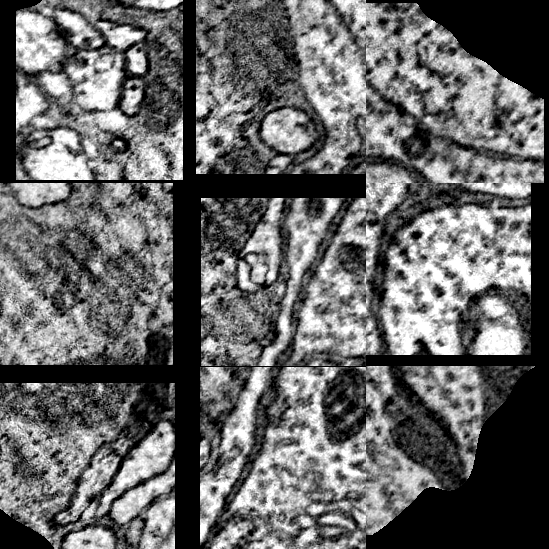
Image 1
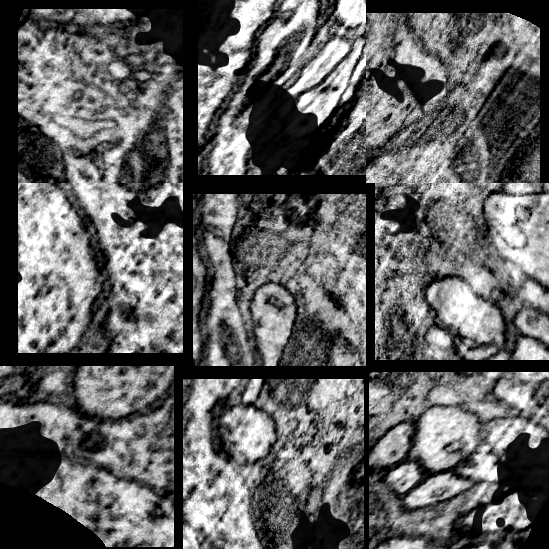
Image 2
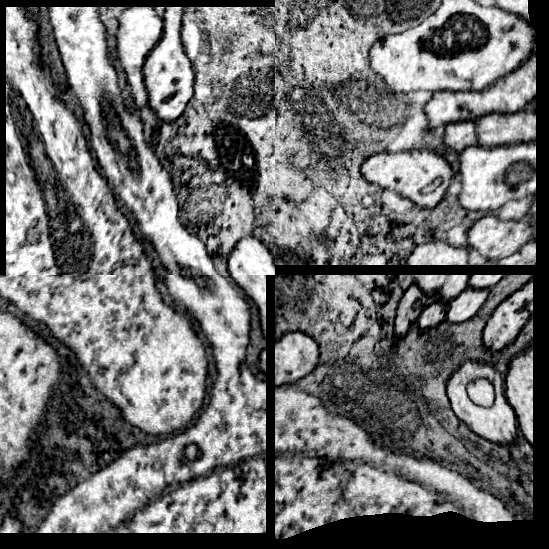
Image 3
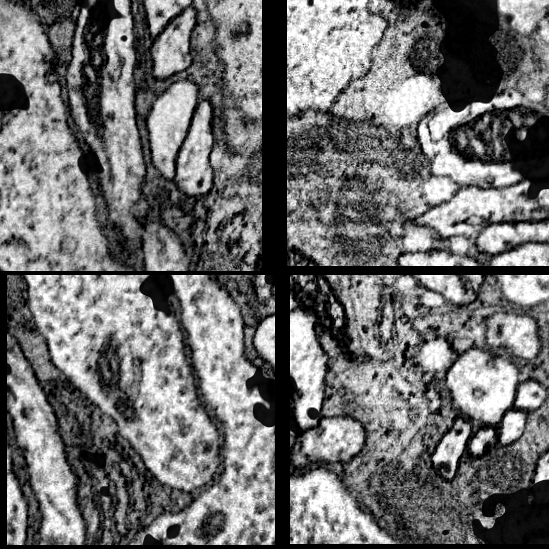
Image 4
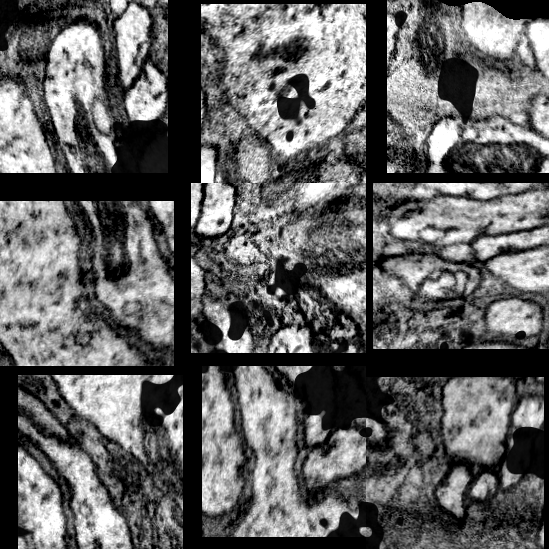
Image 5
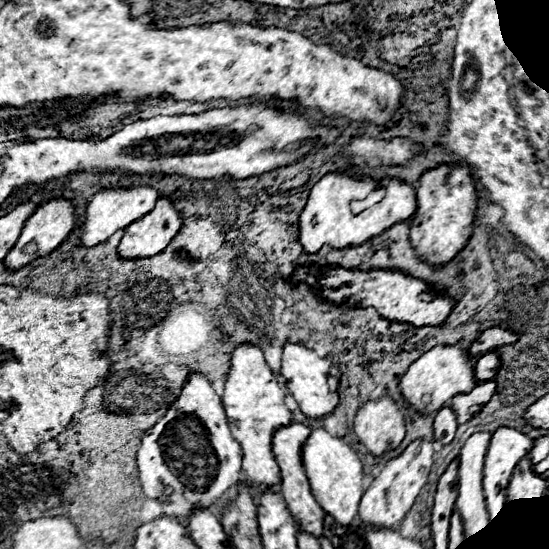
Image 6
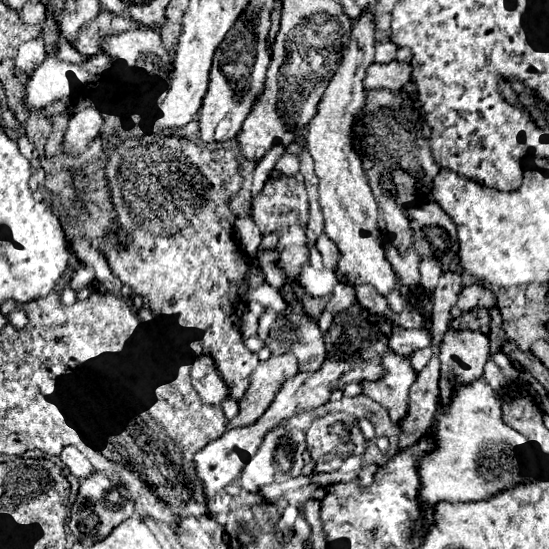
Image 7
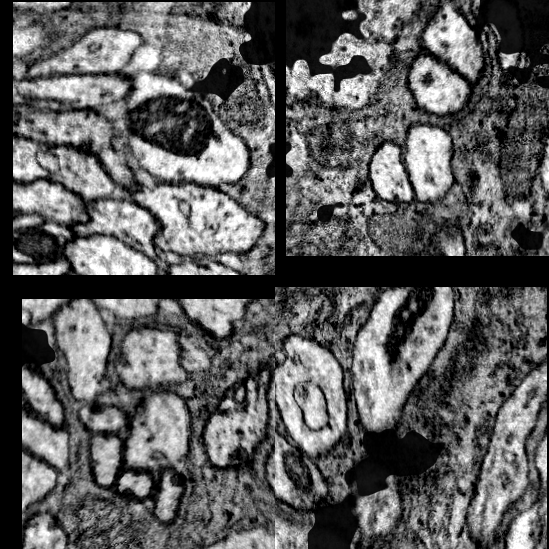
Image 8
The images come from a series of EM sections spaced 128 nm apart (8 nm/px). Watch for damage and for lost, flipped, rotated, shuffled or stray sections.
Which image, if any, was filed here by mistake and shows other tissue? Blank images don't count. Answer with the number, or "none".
7

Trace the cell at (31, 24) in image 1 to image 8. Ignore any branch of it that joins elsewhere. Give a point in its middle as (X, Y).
(151, 357)

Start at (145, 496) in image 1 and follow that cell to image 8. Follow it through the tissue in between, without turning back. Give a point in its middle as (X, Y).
(428, 164)

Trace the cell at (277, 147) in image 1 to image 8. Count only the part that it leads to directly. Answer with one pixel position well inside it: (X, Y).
(277, 468)

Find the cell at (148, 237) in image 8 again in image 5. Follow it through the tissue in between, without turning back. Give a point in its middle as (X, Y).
(547, 235)

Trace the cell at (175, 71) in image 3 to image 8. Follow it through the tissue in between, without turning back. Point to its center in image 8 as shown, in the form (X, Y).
(388, 178)

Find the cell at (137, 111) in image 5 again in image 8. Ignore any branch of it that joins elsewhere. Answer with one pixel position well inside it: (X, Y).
(438, 92)

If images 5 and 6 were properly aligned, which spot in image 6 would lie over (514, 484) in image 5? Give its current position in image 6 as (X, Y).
(483, 402)

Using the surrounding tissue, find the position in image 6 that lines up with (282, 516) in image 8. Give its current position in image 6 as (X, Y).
(498, 182)

